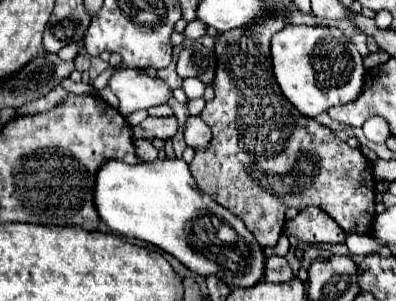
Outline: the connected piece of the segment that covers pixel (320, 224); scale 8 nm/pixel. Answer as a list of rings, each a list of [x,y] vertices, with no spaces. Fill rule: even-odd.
[[[318,208],[300,210],[300,214],[286,222],[286,236],[296,236],[300,242],[320,242],[320,244],[340,244],[346,234],[338,224]]]

